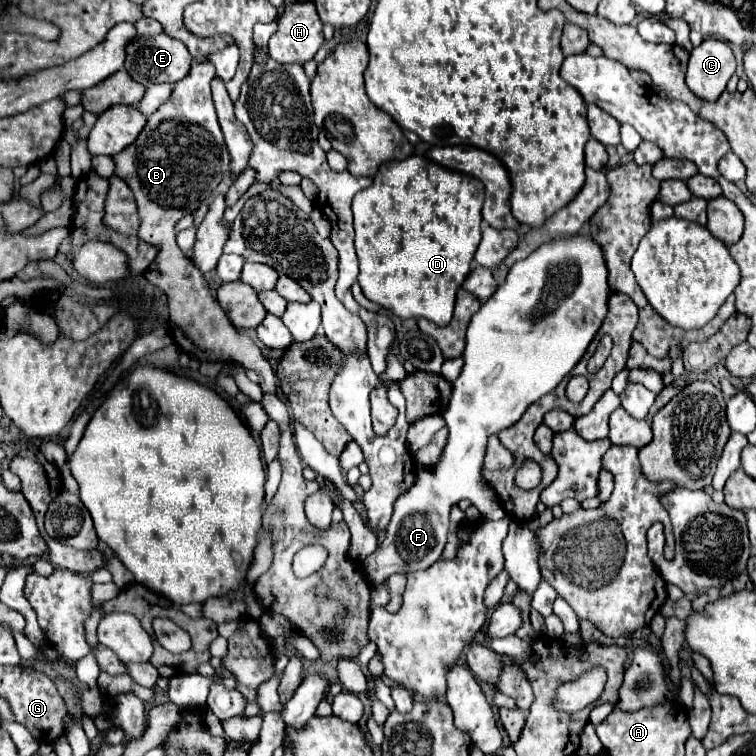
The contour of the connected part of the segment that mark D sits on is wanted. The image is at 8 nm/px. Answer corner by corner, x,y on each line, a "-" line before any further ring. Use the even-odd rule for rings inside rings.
411,156
383,164
373,184
353,198
355,250
359,256
359,284
363,294
397,318
427,318
447,326
453,318
455,294
471,272
475,250
481,242
481,208
485,188
473,176
447,170
429,158

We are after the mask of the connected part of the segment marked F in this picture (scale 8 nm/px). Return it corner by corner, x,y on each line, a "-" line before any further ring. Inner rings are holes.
569,236
557,238
547,244
541,244
531,256
519,260
511,266
505,282
497,288
497,292
479,308
479,312
471,318
467,328
467,346
463,352
463,372
453,382
449,406
443,414
449,440
443,450
441,462
429,472
429,468
417,470
417,482
409,492
399,496
395,502
393,518
386,528
385,540
379,548
369,554
361,568
365,580
371,586
379,586
391,574
407,574
415,570
425,570
433,562
441,558
441,552
447,542
449,532
449,510
459,500
471,500
477,510
483,514
483,520
501,520
505,512
501,504
495,500
495,492
483,480
483,452
487,446
487,438
497,434
503,428
513,426
523,412
541,396
551,392
583,358
587,346
595,338
607,316
607,300
609,300
609,284
607,284
607,264
603,256
603,248
589,236

